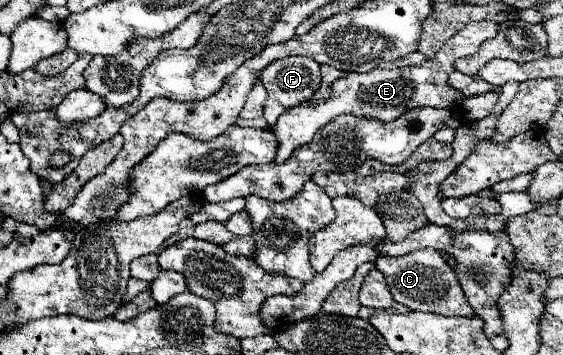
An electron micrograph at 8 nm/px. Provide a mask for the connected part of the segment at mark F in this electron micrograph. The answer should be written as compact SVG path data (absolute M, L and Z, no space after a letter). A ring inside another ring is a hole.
M287 57L287 59L279 59L271 65L267 65L261 73L261 83L263 87L267 89L269 97L267 97L267 103L265 103L265 119L269 125L273 125L279 115L283 111L287 111L289 107L295 107L307 99L313 97L315 89L319 89L319 83L321 83L321 71L319 71L319 63L315 63L313 59L309 57Z

